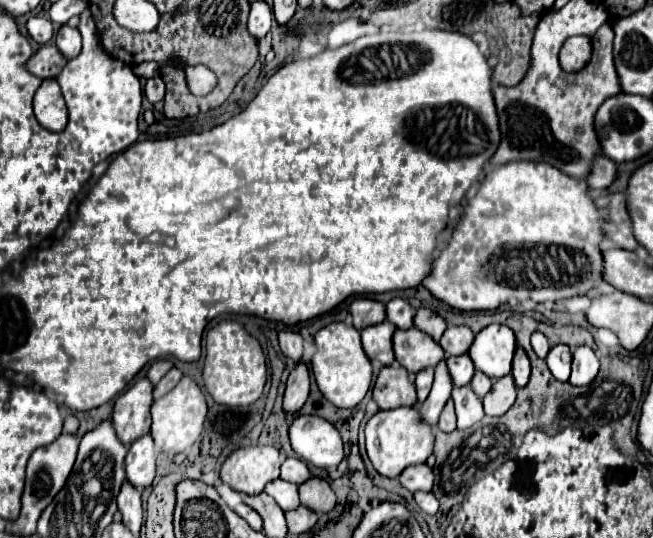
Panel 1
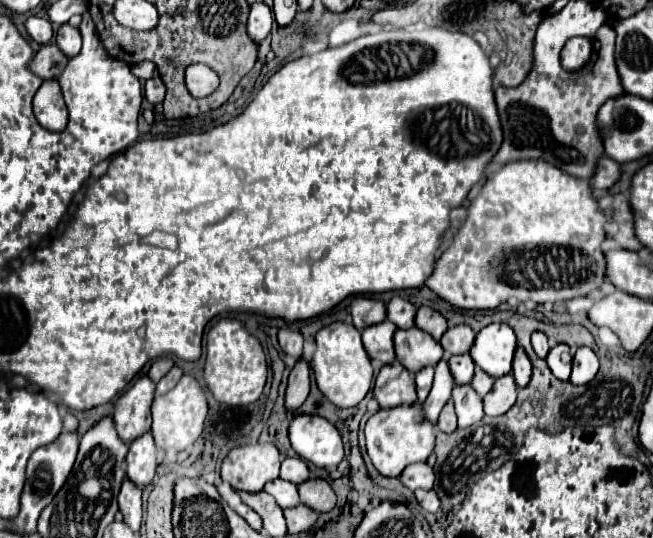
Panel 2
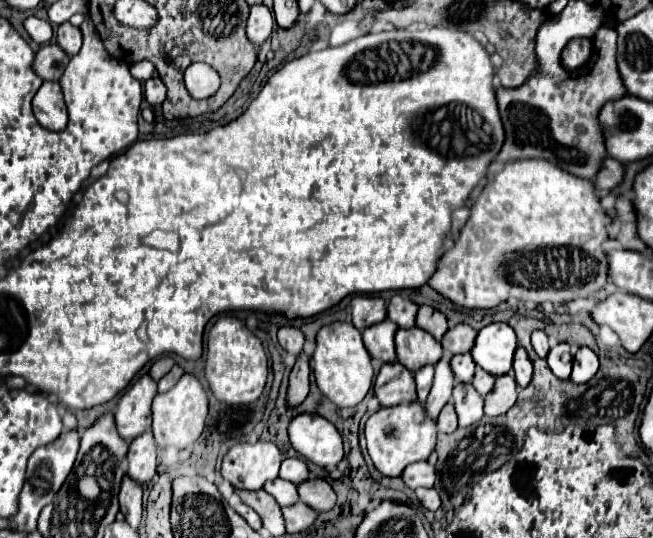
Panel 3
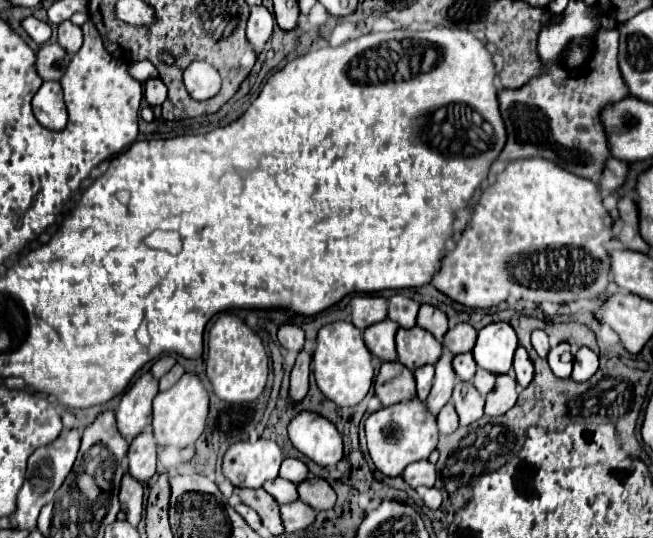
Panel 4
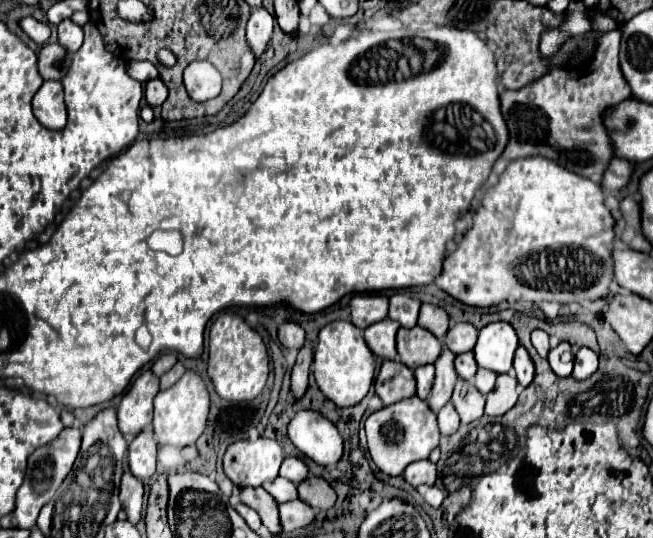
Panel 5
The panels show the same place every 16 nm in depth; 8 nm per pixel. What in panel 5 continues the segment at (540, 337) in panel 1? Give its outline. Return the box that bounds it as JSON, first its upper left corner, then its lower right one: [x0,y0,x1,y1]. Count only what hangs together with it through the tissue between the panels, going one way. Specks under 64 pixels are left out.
[532,330,550,358]

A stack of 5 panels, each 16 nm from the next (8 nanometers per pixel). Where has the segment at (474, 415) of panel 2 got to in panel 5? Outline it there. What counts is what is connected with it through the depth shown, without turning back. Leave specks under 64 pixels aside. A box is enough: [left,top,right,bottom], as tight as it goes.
[452,378,486,424]

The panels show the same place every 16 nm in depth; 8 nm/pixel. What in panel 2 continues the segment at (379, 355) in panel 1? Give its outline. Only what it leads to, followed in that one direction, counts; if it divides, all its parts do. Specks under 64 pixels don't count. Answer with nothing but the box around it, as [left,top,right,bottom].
[362,320,396,364]

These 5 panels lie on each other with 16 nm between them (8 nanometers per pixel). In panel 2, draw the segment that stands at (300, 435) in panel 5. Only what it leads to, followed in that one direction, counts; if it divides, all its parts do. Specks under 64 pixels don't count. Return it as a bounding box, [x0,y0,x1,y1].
[288,414,344,468]

